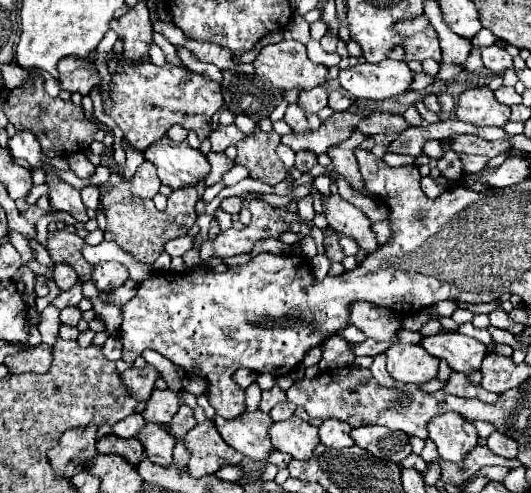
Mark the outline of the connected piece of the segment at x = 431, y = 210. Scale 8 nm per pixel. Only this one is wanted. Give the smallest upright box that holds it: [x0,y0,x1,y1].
[120,150,486,418]

